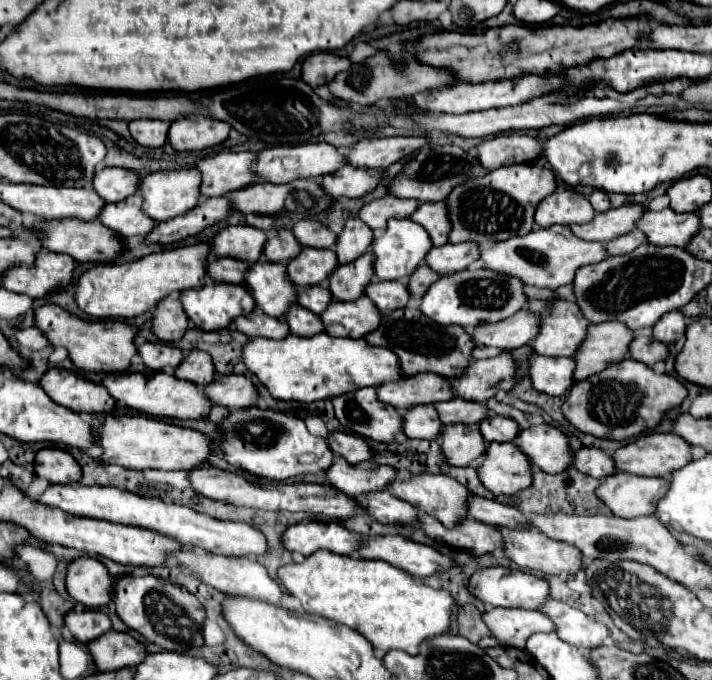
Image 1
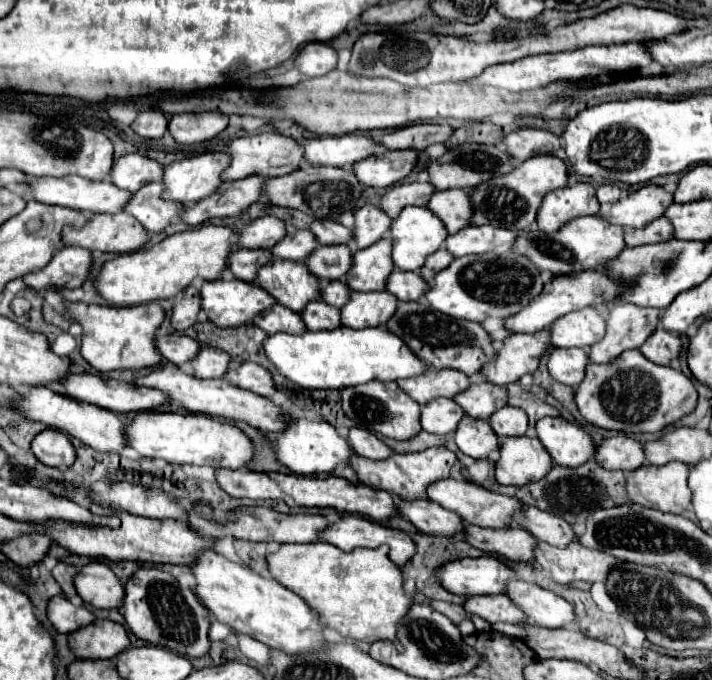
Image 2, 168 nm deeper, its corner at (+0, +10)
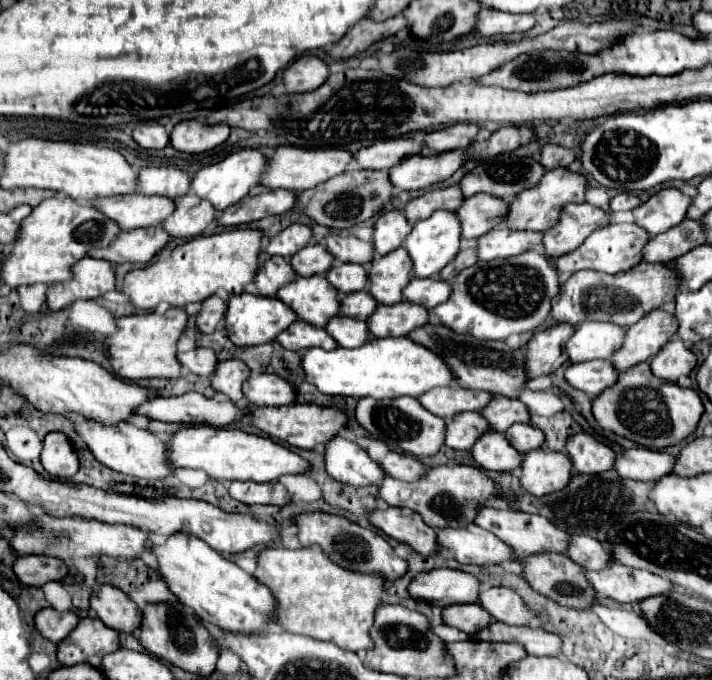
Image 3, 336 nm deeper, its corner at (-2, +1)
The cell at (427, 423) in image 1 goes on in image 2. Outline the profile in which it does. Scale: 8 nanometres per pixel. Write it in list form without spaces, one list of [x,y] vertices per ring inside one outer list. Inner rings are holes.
[[[434,398],[420,408],[420,426],[430,434],[452,434],[462,416],[464,412],[454,400]]]

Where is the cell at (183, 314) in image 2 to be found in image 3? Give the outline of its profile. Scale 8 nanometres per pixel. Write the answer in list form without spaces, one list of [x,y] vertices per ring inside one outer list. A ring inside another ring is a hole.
[[[212,295],[204,299],[202,309],[196,317],[196,325],[202,333],[214,333],[221,326],[224,315],[226,315],[226,301],[218,295]]]

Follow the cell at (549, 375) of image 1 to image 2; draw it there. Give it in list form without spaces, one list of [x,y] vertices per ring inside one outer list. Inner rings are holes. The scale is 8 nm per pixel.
[[[554,348],[548,354],[548,372],[556,382],[576,388],[582,382],[584,368],[588,364],[586,350],[580,348]]]

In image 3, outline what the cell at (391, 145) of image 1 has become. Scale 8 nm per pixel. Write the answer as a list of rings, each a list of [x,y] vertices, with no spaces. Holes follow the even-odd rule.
[[[454,123],[444,129],[432,131],[426,135],[426,147],[438,153],[452,149],[466,149],[478,135],[480,127],[472,123]]]

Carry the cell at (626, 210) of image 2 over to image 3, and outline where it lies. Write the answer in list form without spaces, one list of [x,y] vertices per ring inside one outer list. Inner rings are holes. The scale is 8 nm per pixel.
[[[666,187],[664,191],[652,195],[646,203],[636,207],[634,217],[636,223],[654,237],[684,221],[690,203],[692,199],[684,195],[680,189]]]

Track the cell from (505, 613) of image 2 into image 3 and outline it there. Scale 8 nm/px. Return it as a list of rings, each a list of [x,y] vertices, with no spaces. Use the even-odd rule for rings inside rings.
[[[478,603],[450,605],[450,607],[442,609],[442,619],[444,619],[444,625],[456,627],[468,635],[478,633],[480,629],[488,627],[494,621],[492,615],[484,613],[484,609],[480,609]]]

